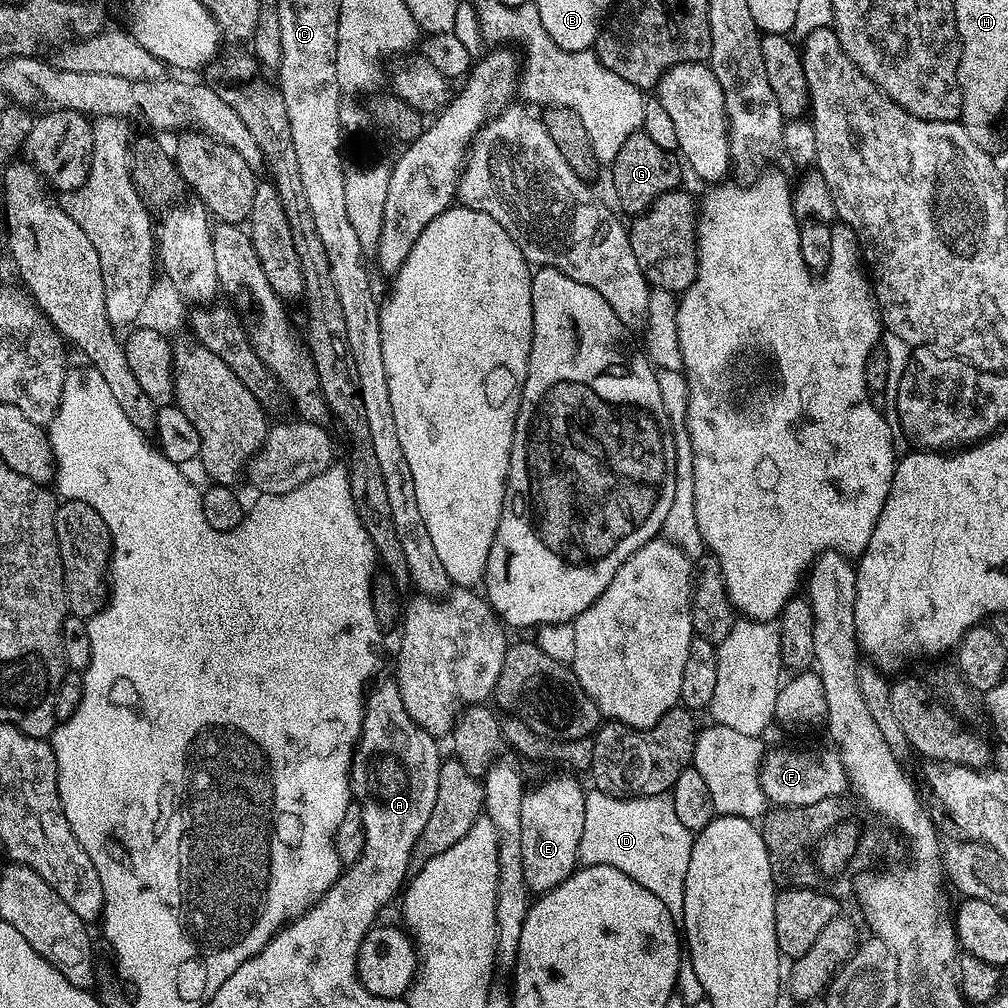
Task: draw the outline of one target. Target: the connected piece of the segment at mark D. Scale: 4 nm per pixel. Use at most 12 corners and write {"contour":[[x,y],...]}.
{"contour":[[589,791],[579,863],[683,918],[694,833],[671,795]]}

